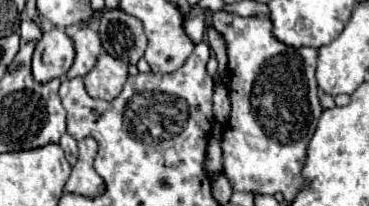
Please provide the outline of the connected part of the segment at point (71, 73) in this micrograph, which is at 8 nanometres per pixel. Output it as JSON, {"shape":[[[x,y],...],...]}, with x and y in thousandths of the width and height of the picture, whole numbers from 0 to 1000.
{"shape":[[[201,126],[201,136],[179,146],[179,155],[201,194],[201,233],[206,233],[206,291],[201,291],[201,311],[195,311],[195,330],[184,340],[179,369],[184,379],[228,369],[233,350],[249,340],[249,320],[260,311],[266,262],[276,252],[271,175],[244,126]]]}

